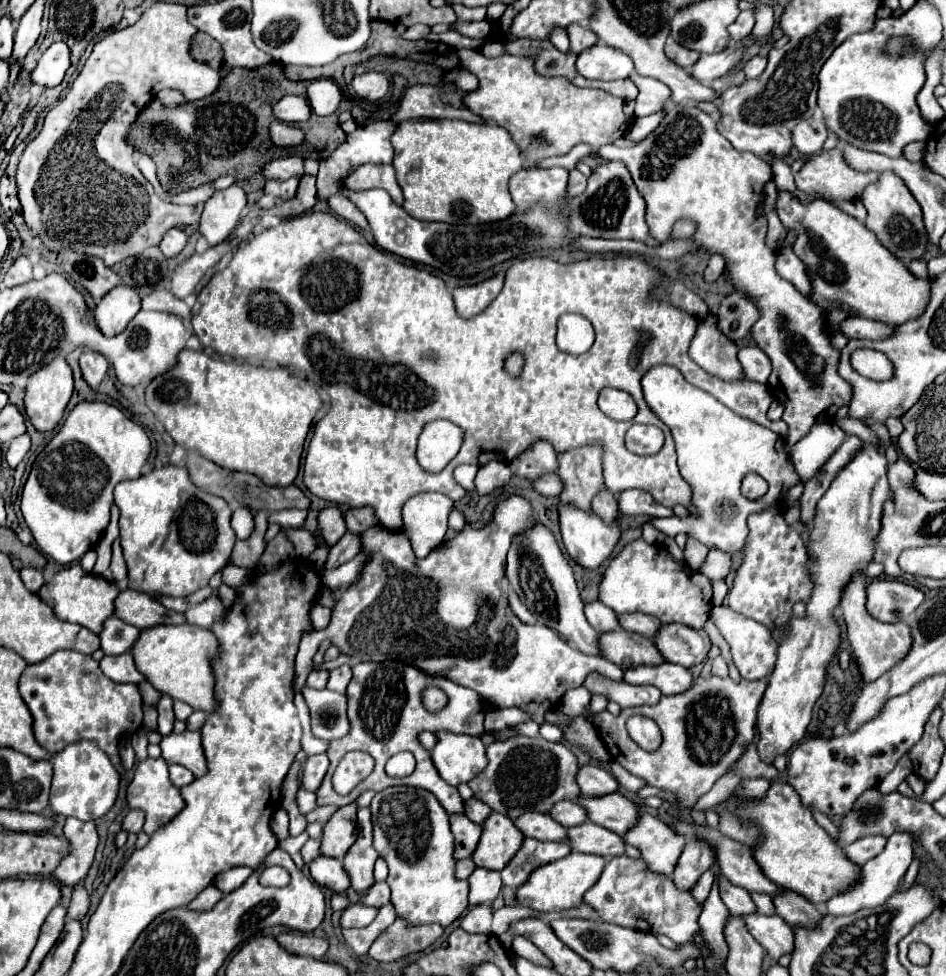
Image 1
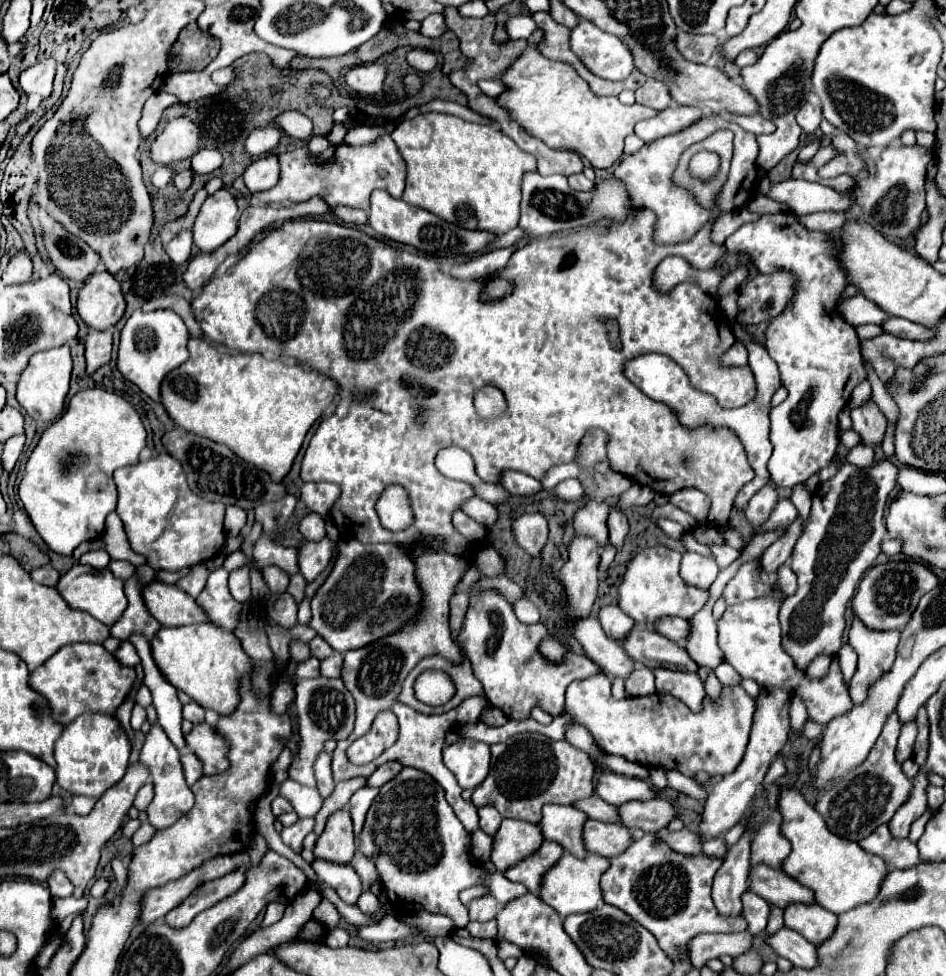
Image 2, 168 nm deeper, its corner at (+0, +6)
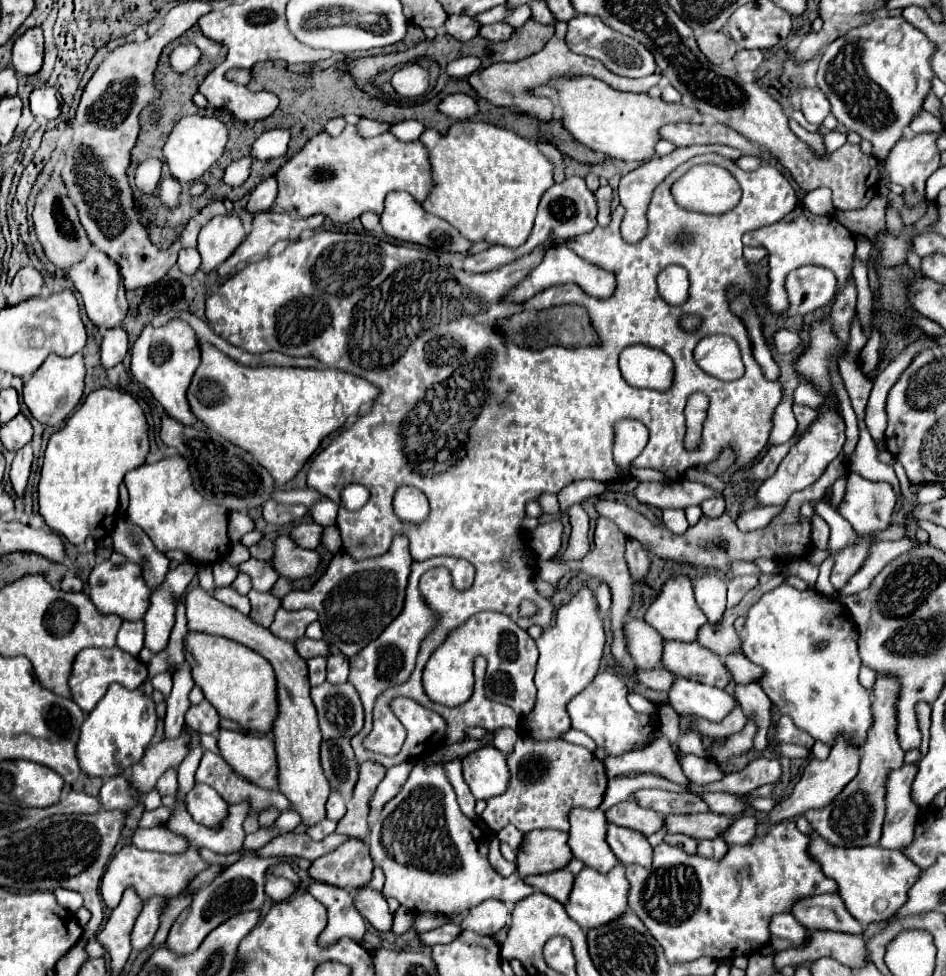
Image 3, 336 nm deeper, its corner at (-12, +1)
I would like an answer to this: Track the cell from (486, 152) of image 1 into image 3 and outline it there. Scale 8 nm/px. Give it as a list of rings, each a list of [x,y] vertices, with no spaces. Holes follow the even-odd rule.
[[[470,119],[452,123],[444,133],[436,129],[426,129],[420,141],[424,141],[424,145],[428,145],[430,149],[436,181],[430,197],[422,203],[428,213],[448,221],[468,241],[486,241],[490,245],[504,245],[510,249],[526,243],[534,225],[540,197],[546,189],[554,185],[552,163],[538,151],[534,141],[524,141],[524,137],[516,137],[516,133],[508,129]]]

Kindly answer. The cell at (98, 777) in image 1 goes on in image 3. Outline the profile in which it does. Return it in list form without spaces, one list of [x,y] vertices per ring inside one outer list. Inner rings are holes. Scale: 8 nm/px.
[[[112,683],[108,693],[98,701],[98,705],[88,713],[80,741],[78,741],[78,761],[84,775],[90,777],[114,777],[116,773],[128,771],[148,747],[150,739],[156,733],[156,703],[142,689],[126,689],[122,685]]]

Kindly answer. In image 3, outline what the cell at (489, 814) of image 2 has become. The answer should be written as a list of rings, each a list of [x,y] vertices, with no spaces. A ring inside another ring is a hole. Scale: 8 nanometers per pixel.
[[[504,827],[500,833],[498,833],[498,839],[502,841],[502,843],[508,843],[510,845],[510,849],[512,851],[518,851],[518,847],[520,847],[520,843],[522,843],[522,833],[516,829],[516,827]]]

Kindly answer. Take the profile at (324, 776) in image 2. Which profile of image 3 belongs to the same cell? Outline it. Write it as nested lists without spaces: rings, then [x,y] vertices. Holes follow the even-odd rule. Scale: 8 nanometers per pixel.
[[[332,791],[330,797],[328,797],[328,803],[326,803],[326,817],[332,819],[332,821],[340,821],[346,813],[346,801],[340,793]]]

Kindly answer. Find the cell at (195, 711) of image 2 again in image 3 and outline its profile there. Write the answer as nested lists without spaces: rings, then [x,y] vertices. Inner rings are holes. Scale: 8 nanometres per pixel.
[[[208,701],[190,705],[190,709],[186,711],[186,727],[190,727],[196,733],[214,733],[214,729],[218,727],[218,721],[220,721],[220,715]]]

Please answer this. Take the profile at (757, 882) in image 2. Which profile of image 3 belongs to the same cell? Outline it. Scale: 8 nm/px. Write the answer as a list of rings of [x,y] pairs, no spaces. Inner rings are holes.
[[[816,895],[794,905],[792,915],[810,931],[840,931],[862,937],[864,925],[858,923],[838,895]]]

